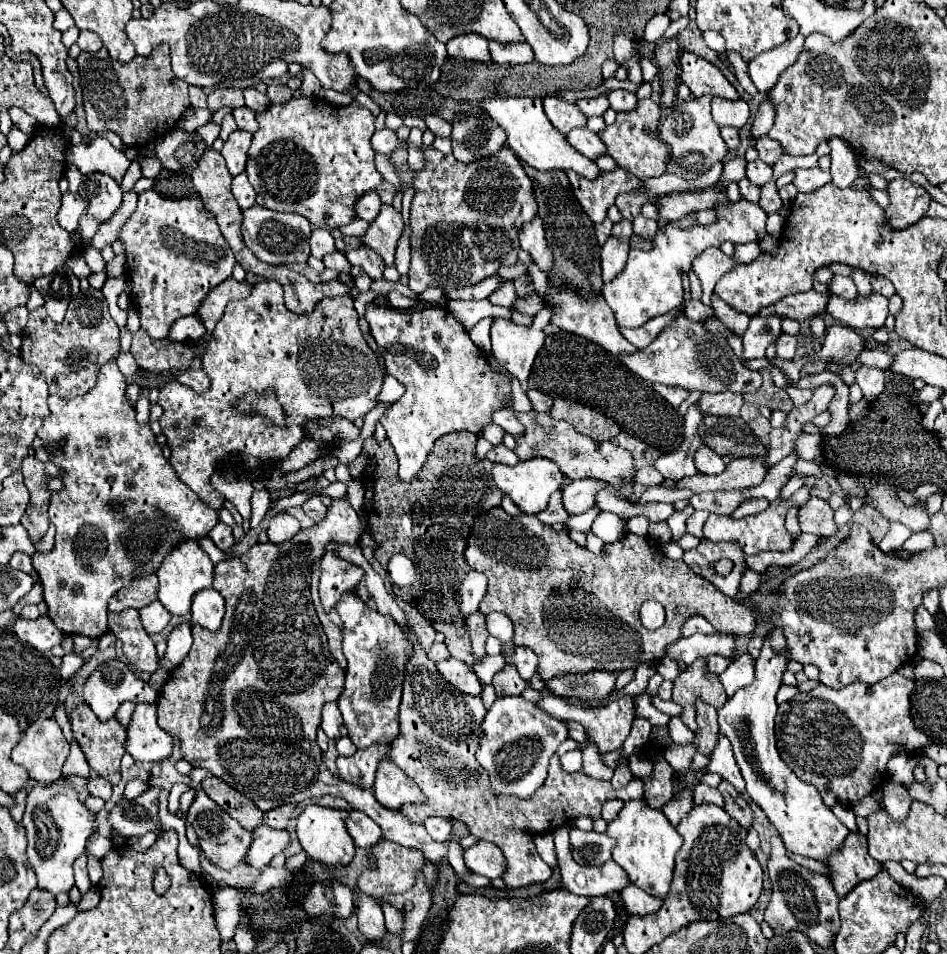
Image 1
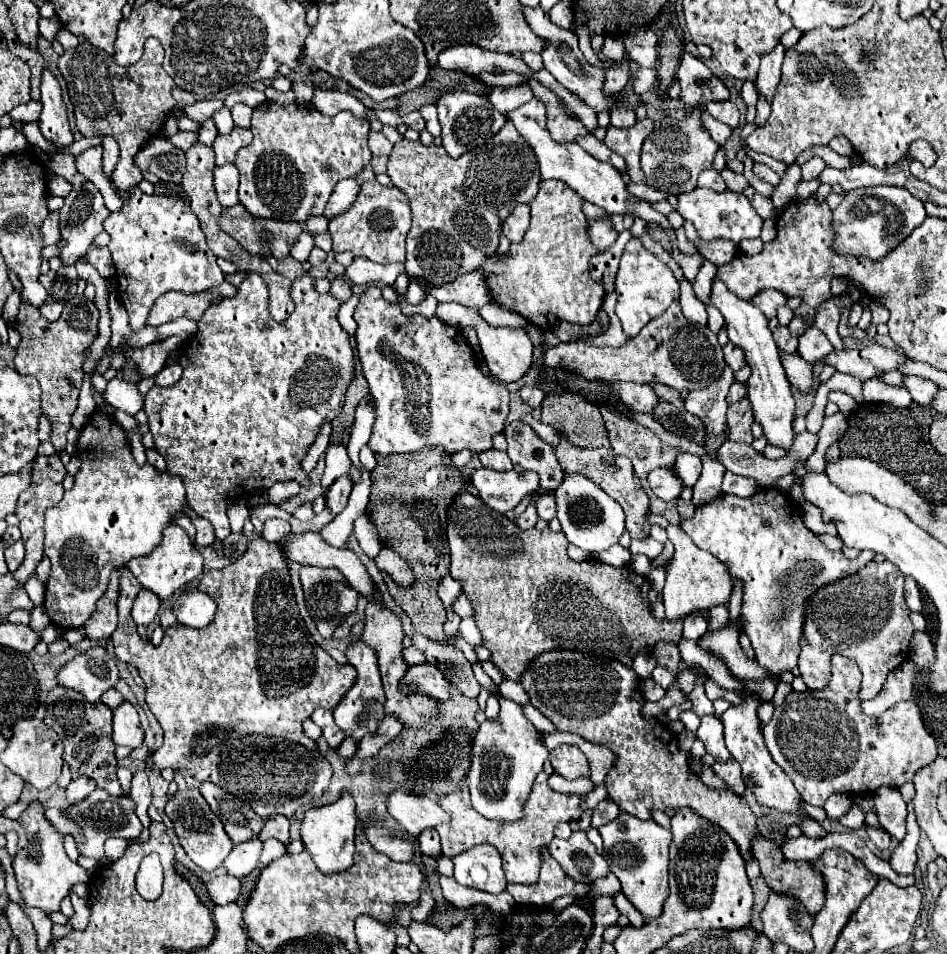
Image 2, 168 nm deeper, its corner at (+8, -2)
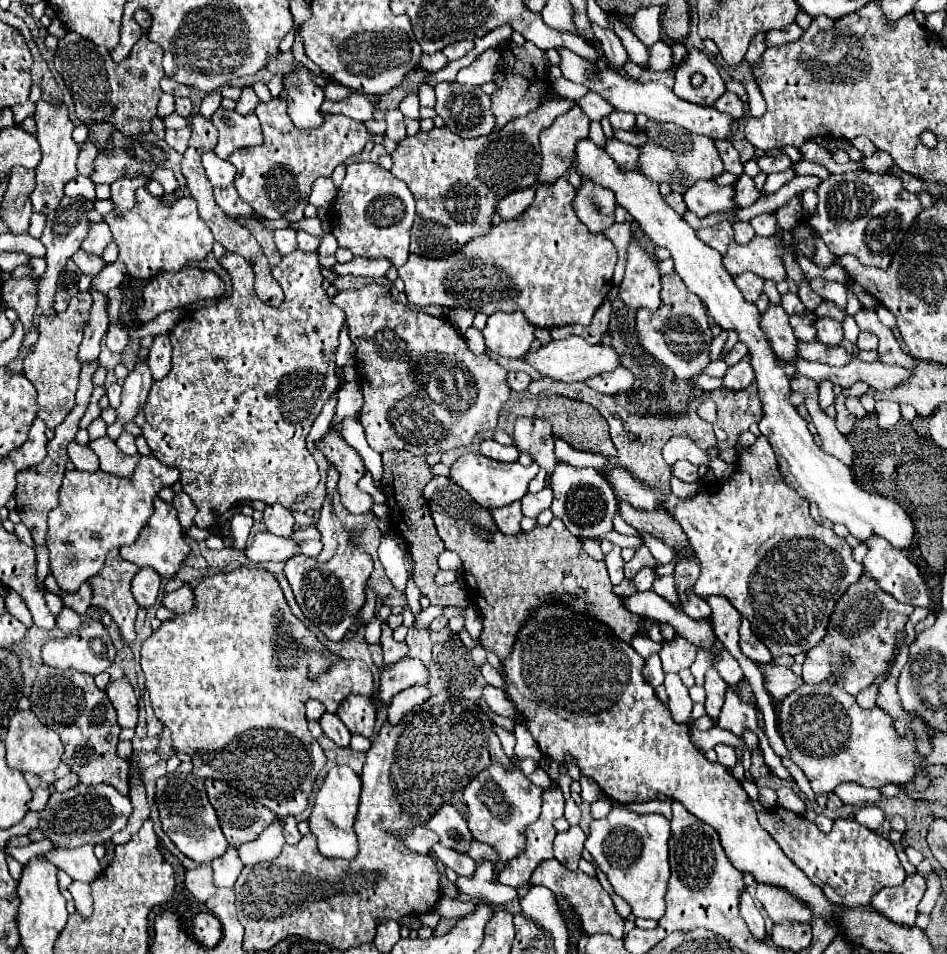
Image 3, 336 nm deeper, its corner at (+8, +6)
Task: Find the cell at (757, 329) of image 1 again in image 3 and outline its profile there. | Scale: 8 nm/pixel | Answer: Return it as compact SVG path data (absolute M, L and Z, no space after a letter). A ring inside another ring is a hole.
M738 341L726 355L724 355L724 361L732 367L732 365L736 365L738 361L742 361L744 357L748 355L748 351L746 351L746 345L742 343L742 341Z

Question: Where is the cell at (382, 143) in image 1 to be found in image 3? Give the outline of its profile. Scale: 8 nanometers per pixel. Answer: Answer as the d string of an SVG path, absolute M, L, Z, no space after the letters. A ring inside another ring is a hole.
M574 99L544 101L530 115L514 119L502 131L492 131L490 135L484 135L478 139L462 139L454 135L448 127L442 127L442 129L434 127L428 133L418 131L416 135L400 141L396 151L392 153L392 159L394 159L392 173L408 185L408 189L412 191L416 199L416 221L412 227L410 253L438 259L438 257L446 257L458 251L462 245L466 245L474 237L486 235L492 227L492 213L496 211L494 205L508 193L536 183L536 175L538 175L540 161L542 161L540 143L538 143L540 131L550 127L558 115L566 113L574 105L576 105Z

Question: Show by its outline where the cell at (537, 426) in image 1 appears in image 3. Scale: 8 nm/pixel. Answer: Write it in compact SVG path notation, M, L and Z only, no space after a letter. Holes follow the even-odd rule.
M628 503L620 505L622 509L622 517L628 525L632 525L636 531L640 533L650 533L654 537L658 537L660 541L664 541L668 547L672 549L686 549L688 547L688 537L682 531L682 527L678 523L674 523L674 519L658 509L654 513L644 513L644 511L636 511L634 507L630 507Z

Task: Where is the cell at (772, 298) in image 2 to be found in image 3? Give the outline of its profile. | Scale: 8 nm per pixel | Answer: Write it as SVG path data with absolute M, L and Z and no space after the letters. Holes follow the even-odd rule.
M746 271L746 275L734 275L734 283L740 289L742 297L748 299L748 303L754 303L764 289L764 279L758 275L750 275L750 271Z

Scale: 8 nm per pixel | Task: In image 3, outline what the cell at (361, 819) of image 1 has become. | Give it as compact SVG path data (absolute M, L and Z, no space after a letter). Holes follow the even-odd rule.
M416 827L410 833L402 835L402 839L416 853L430 853L430 849L440 841L438 835L434 831L430 831L428 827Z

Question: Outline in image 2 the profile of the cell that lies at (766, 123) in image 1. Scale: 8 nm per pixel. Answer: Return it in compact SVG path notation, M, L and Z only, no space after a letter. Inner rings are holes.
M776 45L768 55L762 57L758 77L756 77L756 87L758 87L758 93L762 93L762 97L766 101L772 101L774 91L780 83L782 59L784 59L784 47L782 45Z

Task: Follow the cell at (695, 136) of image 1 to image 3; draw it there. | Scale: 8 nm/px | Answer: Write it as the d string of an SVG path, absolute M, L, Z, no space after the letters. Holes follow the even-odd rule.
M648 121L646 125L648 143L640 147L638 171L656 183L668 183L674 193L684 193L686 187L692 187L698 179L714 179L724 173L720 155L714 147L714 141L704 135L670 135L658 127L658 123Z

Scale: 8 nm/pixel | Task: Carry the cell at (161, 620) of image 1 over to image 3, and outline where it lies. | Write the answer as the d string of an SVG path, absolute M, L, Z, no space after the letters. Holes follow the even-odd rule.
M142 567L132 579L132 595L144 609L150 609L156 603L158 589L160 589L160 575L152 567Z

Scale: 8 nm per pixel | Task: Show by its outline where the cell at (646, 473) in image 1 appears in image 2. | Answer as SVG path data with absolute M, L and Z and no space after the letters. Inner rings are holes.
M652 469L648 473L648 485L654 491L654 495L662 501L672 501L678 499L682 493L682 481L678 477L674 477L674 473L670 469Z

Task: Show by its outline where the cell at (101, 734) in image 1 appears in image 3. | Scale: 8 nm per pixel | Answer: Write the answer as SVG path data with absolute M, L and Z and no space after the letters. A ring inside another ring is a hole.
M42 665L36 673L32 693L30 693L30 711L42 719L50 729L54 729L64 743L62 761L70 767L72 773L80 777L84 785L106 783L118 789L122 795L128 795L128 759L120 759L116 753L116 743L120 735L120 725L116 721L116 711L104 691L94 683L92 675L82 675L80 671L66 669L56 671L54 667Z

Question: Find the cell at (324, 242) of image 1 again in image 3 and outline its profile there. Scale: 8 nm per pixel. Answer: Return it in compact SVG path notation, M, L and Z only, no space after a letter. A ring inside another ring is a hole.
M278 229L278 231L274 231L274 243L276 243L276 249L278 249L278 253L282 257L296 251L298 249L296 231L294 229Z

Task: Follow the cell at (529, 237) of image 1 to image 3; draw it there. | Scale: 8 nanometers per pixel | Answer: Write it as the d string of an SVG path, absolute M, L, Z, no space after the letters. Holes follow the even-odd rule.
M536 187L514 191L512 195L506 195L498 201L496 211L500 213L502 219L516 219L530 207L530 203L534 201L534 193L536 193Z

